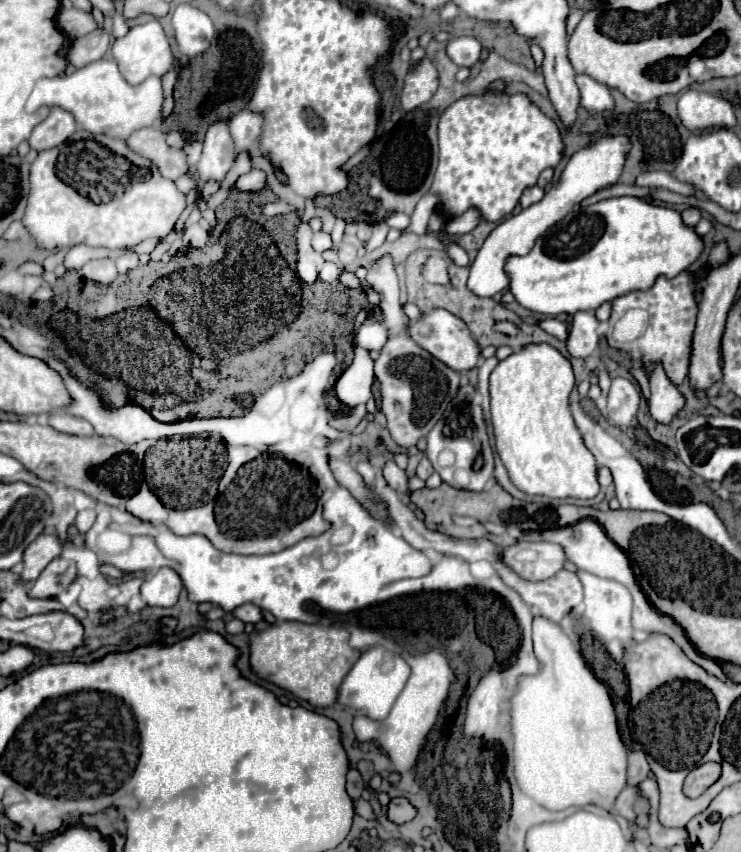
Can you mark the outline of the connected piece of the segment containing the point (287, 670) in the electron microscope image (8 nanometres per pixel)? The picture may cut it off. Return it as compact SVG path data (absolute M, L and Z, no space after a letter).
M284 621L254 633L250 639L250 665L266 681L276 683L312 707L332 707L338 701L338 689L360 653L348 645L348 631L340 627L308 625Z

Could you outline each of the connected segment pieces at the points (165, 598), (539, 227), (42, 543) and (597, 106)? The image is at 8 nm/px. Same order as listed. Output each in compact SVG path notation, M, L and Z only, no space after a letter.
M160 569L148 581L144 581L140 595L148 607L172 607L182 591L182 579L174 569Z
M602 135L598 139L596 145L592 147L584 147L578 153L572 155L572 159L568 161L560 181L556 185L552 185L552 189L544 195L542 201L530 205L528 209L522 209L518 215L506 219L504 223L500 223L484 241L484 245L480 247L476 259L470 265L470 279L468 279L468 289L480 297L492 297L498 295L502 291L508 289L510 285L510 275L506 273L504 265L508 261L508 257L512 255L528 255L536 243L536 239L546 233L552 225L556 225L560 219L564 219L574 205L578 205L582 199L586 199L588 195L596 193L598 189L610 187L612 183L616 183L620 169L624 165L626 153L628 153L628 139L620 137L620 135Z
M40 535L24 553L24 569L22 569L22 579L26 581L36 581L38 575L44 571L44 567L60 557L62 553L62 541L58 535Z
M576 75L576 83L580 89L580 107L586 111L608 111L612 109L614 101L610 89L602 83L596 83L588 75Z

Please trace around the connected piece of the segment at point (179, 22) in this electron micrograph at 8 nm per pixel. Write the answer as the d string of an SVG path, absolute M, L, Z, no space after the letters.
M178 5L172 15L172 25L176 31L178 49L184 57L194 57L210 47L214 23L204 11L192 5Z

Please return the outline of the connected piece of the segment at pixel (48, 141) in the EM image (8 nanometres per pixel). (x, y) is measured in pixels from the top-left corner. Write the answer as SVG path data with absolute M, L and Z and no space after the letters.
M52 107L50 115L34 127L28 143L36 151L52 149L52 147L62 145L74 131L76 131L76 121L74 121L72 113L68 113L66 109L60 109L60 107Z

